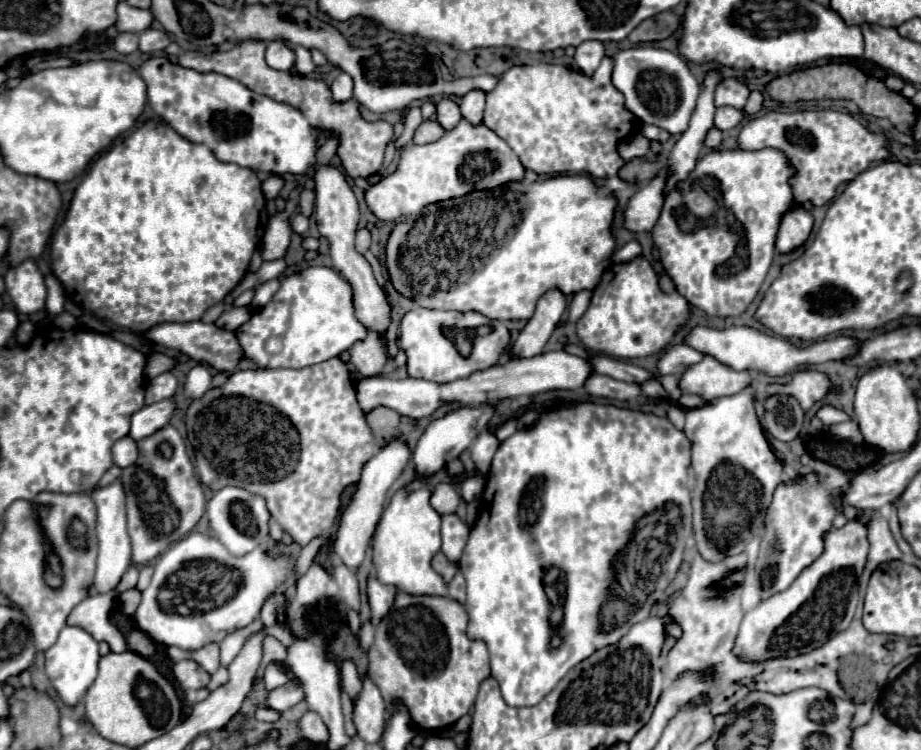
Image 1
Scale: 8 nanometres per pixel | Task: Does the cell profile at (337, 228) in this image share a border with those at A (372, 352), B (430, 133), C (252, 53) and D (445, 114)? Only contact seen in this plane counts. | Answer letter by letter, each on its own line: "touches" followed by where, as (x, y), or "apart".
A: touches (376, 333)
B: apart
C: touches (342, 170)
D: apart

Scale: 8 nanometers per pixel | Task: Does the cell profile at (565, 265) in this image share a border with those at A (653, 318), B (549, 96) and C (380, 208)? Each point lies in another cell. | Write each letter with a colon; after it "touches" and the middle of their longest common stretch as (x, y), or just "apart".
A: touches (602, 275)
B: touches (576, 174)
C: touches (457, 197)

